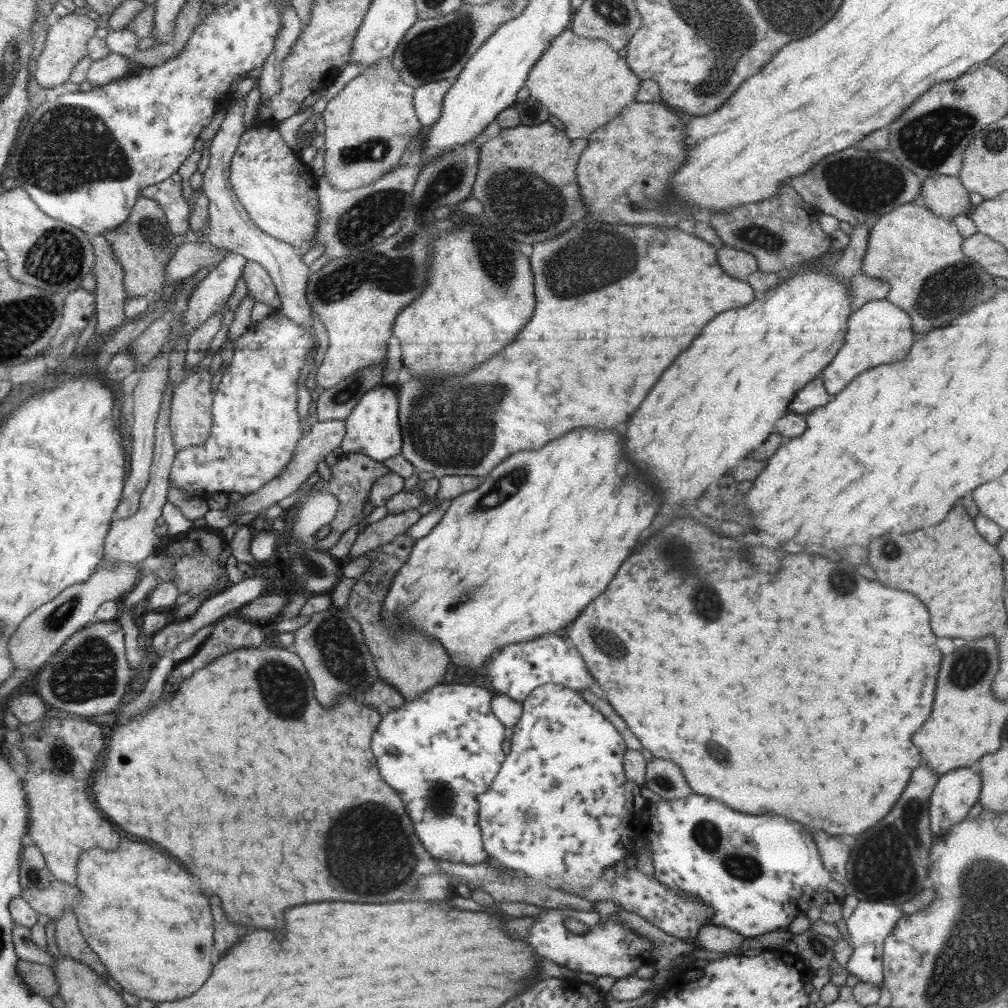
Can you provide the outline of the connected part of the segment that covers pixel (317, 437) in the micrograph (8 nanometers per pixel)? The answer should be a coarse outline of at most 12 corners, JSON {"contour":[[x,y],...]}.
{"contour":[[313,419],[286,468],[227,512],[264,513],[341,446],[344,421]]}

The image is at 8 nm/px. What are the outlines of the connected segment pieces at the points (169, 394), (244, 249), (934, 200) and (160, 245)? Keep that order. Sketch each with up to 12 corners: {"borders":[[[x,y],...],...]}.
{"borders":[[[174,390],[158,410],[151,473],[138,510],[114,517],[104,561],[139,564],[164,541],[154,533],[177,456],[169,427]],[[243,97],[226,104],[203,173],[217,249],[260,264],[279,310],[314,335],[310,268],[298,247],[260,230],[230,186],[246,133]],[[932,175],[918,203],[940,218],[972,209],[959,177]],[[140,196],[103,235],[128,299],[158,295],[185,240],[155,200]]]}

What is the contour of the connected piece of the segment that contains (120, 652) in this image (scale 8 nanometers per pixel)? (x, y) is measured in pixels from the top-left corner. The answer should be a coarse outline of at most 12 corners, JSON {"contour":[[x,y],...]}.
{"contour":[[94,620],[36,672],[60,717],[117,712],[132,676],[118,621]]}

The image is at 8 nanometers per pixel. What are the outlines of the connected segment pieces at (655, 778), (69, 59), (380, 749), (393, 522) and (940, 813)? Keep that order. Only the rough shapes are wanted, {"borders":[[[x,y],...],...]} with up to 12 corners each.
{"borders":[[[656,757],[644,786],[664,800],[692,794],[680,768]],[[68,13],[48,25],[34,78],[62,89],[100,22]],[[442,682],[370,746],[432,858],[489,859],[477,796],[507,756],[493,696]],[[388,514],[363,527],[343,561],[371,553],[406,533],[422,514]],[[970,767],[939,776],[930,795],[935,836],[962,822],[980,798]]]}

